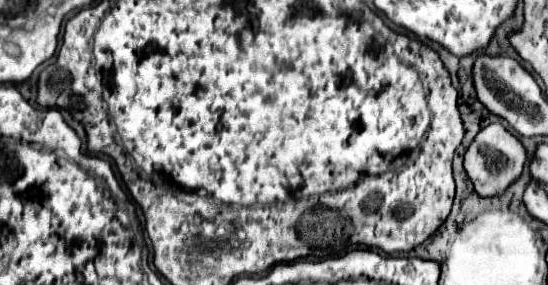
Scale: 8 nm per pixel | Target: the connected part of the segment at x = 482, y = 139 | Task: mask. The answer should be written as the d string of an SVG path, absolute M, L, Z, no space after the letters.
M490 123L484 129L480 129L464 153L464 169L480 197L492 197L492 195L504 191L514 179L518 179L518 175L522 173L526 163L528 163L526 149L500 123Z

